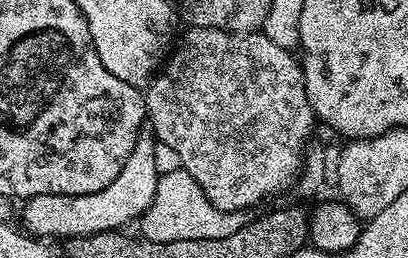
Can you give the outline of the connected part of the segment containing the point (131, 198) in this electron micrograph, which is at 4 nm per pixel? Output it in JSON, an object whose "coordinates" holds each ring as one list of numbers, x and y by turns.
{"coordinates":[[143,132,137,137,135,148,123,164,123,172,99,192,83,196,35,196,24,203,25,226,28,233,42,240,64,240,66,238,87,236,88,234,107,232,125,228,128,222,136,223,142,214,147,212,151,200,155,200,155,188,159,173,155,166,154,135]]}

